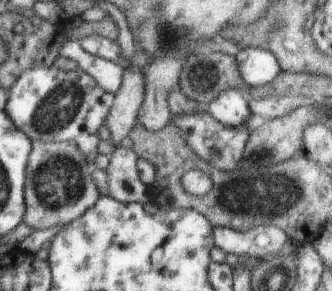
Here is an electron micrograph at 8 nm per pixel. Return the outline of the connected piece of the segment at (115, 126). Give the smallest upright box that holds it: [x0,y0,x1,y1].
[105,68,144,147]

